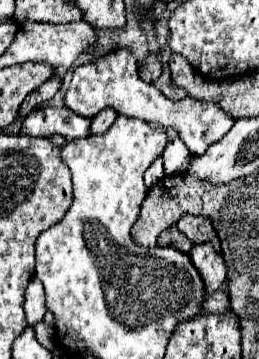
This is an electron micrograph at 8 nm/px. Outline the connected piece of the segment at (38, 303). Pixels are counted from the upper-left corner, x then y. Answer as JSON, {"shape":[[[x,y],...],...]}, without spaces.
{"shape":[[[34,276],[26,288],[26,300],[24,300],[24,310],[26,310],[26,320],[30,326],[40,322],[46,314],[46,294],[42,282]]]}

